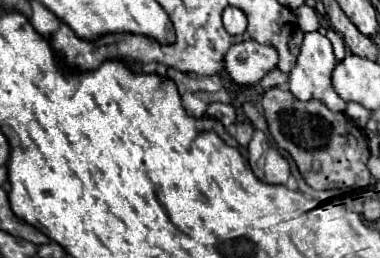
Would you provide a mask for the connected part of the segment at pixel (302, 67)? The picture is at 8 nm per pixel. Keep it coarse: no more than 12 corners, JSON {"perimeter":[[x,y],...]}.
{"perimeter":[[320,32],[304,34],[288,74],[298,100],[320,100],[334,112],[346,102],[334,92],[332,44]]}

